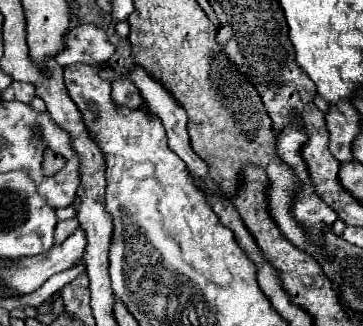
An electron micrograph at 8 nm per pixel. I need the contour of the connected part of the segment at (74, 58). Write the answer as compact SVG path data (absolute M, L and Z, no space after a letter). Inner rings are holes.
M80 24L66 34L66 50L56 56L60 66L70 64L102 64L114 54L114 46L108 42L106 32L94 24Z

